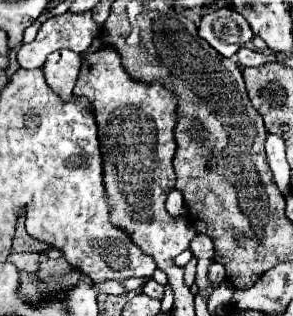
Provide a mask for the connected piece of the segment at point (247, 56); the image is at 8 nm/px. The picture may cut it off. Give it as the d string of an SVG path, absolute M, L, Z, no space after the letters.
M241 48L237 52L237 60L241 62L241 66L263 66L269 62L275 62L275 54L265 54L265 52L257 52L257 50L249 50L249 48Z

